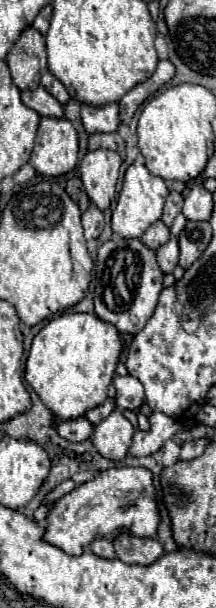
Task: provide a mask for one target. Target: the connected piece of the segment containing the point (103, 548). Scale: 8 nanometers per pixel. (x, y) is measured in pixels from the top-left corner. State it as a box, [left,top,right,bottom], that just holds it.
[88,537,116,559]

